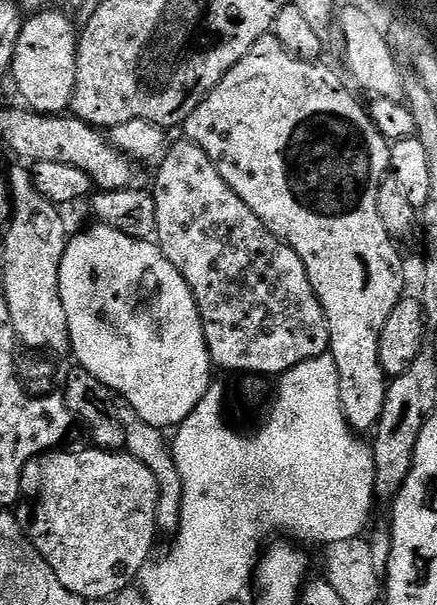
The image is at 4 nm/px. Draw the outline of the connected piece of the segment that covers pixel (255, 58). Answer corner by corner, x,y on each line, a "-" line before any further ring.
274,33
261,37
261,41
257,41
257,45
253,45
253,49
249,49
249,53
245,53
245,57
241,57
241,61
237,61
237,65
233,65
233,69
229,69
229,73
225,73
225,77
205,96
201,105
197,105
197,109
193,109
193,113
185,124
186,138
206,153
209,161
217,169
217,173
221,173
225,185
229,185
229,189
233,189
233,193
237,193
237,197
241,197
241,201
245,201
245,205
249,205
249,209
253,209
253,213
265,224
269,233
273,233
285,245
289,245
289,249
293,249
293,253
297,253
297,257
301,257
301,261
305,265
305,273
309,273
313,293
317,293
317,301
321,301
325,321
329,325
329,337
331,338
329,354
336,362
336,371
340,377
340,403
344,419
353,432
364,433
363,431
368,431
371,433
375,431
382,410
385,408
389,384
389,376
383,372
379,364
381,329
385,329
385,321
389,321
389,313
393,313
393,309
405,295
405,291
403,291
403,259
399,256
398,249
395,248
398,247
396,240
387,234
385,225
381,225
381,213
377,213
377,193
391,170
391,147
389,140
381,134
379,128
371,120
368,108
364,104
362,107
343,88
343,83
339,80
337,72
330,71
329,68
322,67
321,64
322,62
319,61
298,59
296,55
290,55

